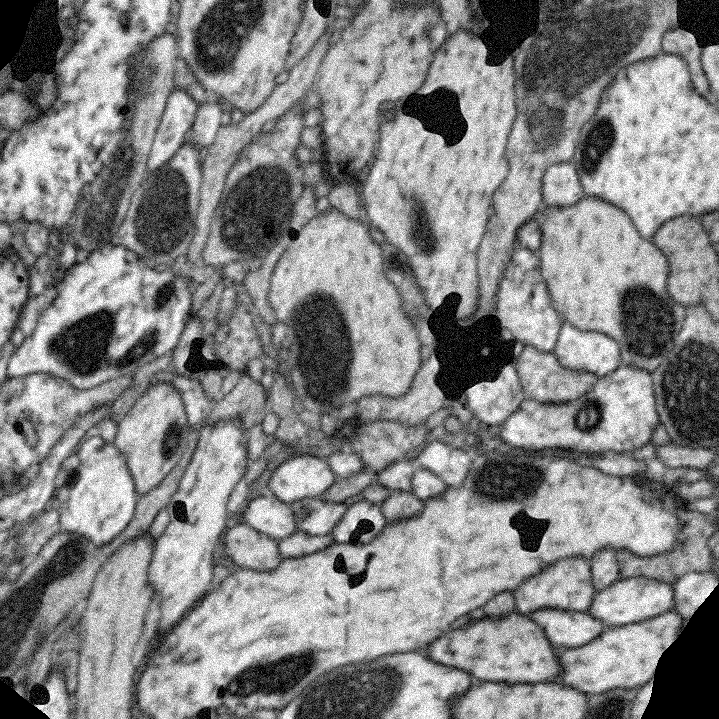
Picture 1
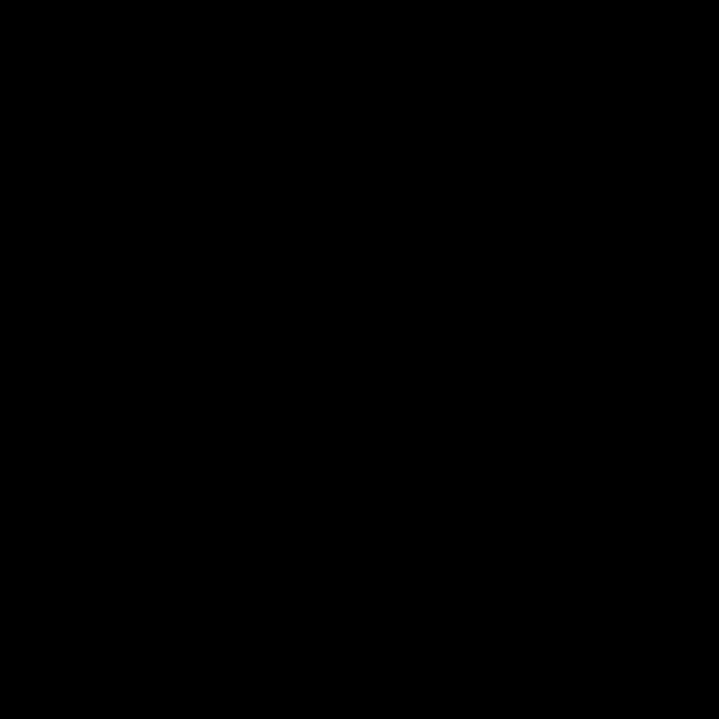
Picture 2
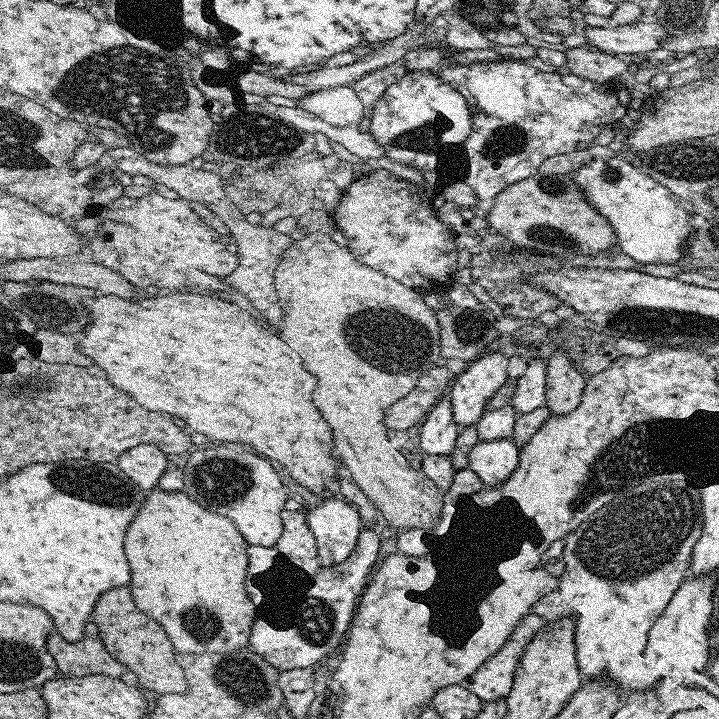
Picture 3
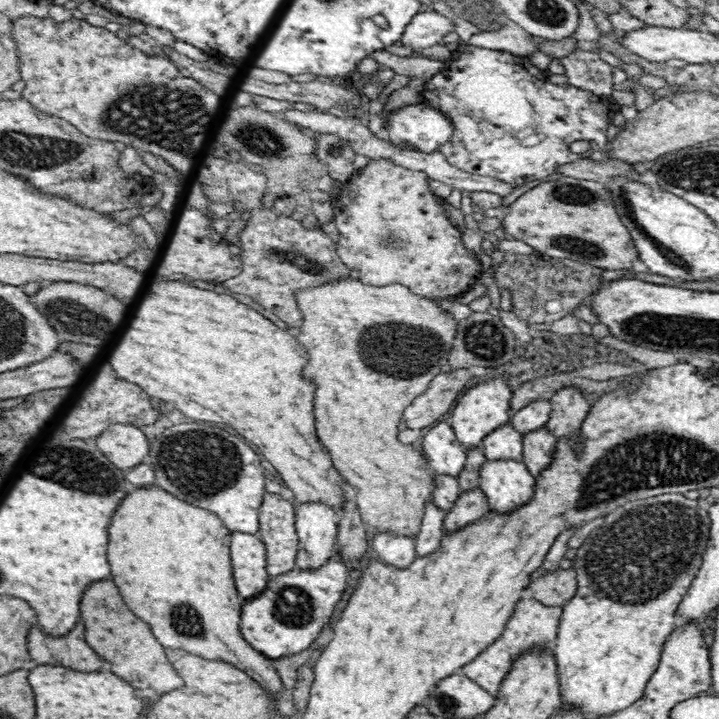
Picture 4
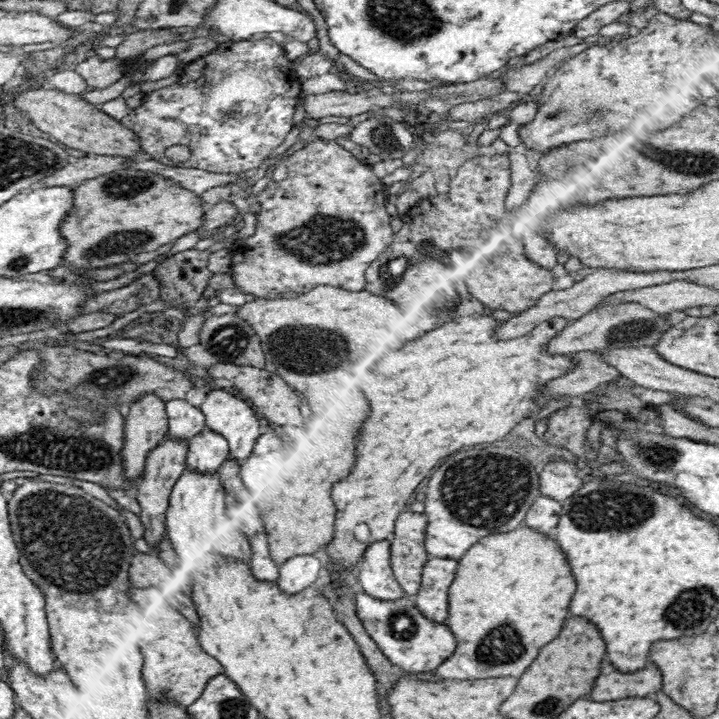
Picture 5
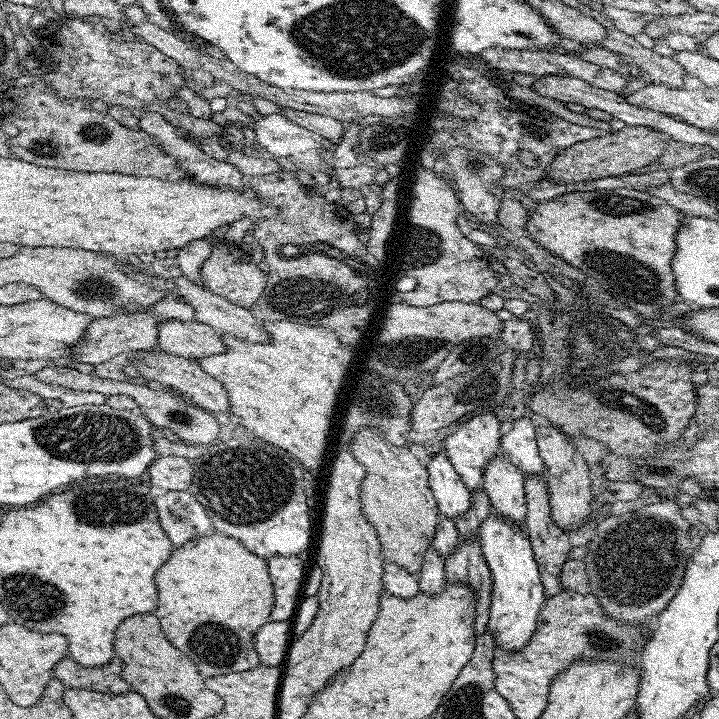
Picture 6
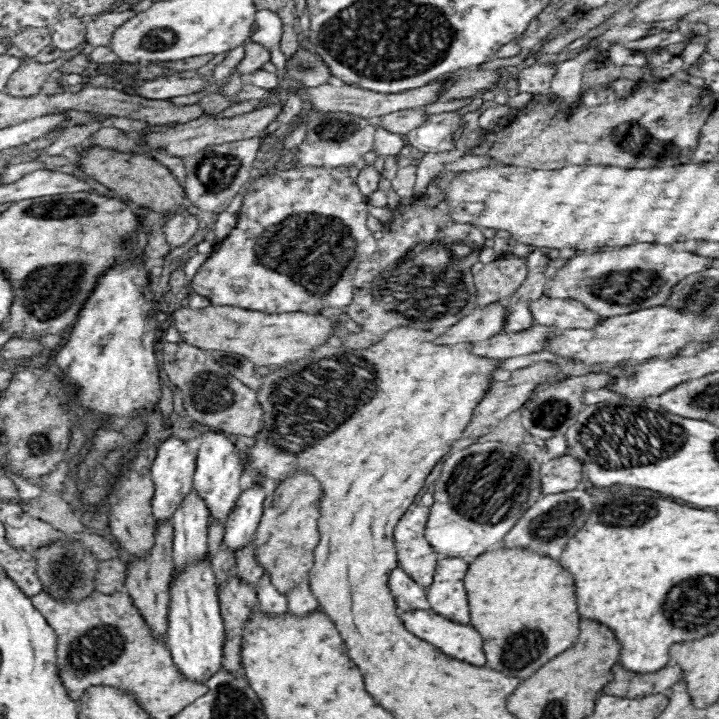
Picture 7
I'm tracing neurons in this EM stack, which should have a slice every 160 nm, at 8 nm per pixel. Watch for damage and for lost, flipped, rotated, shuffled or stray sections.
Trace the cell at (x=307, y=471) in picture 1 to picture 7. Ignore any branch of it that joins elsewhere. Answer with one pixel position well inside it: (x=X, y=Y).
(x=217, y=476)

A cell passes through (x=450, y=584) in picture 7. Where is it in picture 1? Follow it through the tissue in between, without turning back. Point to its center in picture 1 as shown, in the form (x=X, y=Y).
(x=593, y=352)

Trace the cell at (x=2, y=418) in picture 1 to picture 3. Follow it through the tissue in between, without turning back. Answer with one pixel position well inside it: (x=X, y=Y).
(x=520, y=116)

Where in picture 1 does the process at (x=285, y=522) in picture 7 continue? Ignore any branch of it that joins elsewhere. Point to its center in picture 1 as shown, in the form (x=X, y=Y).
(x=328, y=287)

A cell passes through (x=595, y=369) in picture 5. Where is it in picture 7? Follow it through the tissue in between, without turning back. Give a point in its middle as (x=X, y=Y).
(x=505, y=398)

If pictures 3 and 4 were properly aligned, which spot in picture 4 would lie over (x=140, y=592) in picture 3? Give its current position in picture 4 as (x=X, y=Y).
(x=117, y=574)

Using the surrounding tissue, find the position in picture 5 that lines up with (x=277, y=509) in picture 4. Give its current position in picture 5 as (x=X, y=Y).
(x=416, y=526)

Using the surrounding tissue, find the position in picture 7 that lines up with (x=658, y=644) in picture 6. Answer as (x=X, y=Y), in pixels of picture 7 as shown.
(x=49, y=646)

